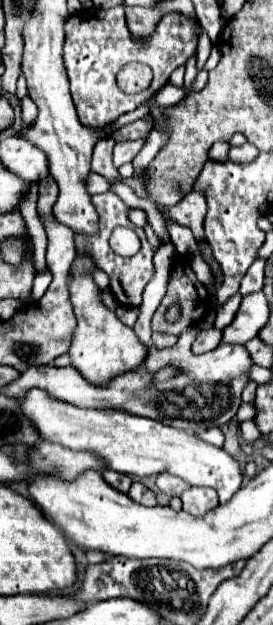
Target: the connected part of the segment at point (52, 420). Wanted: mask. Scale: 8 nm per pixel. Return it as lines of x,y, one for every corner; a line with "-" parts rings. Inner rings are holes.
41,389
27,391
21,399
17,399
17,403
21,413
37,429
39,439
59,443
71,451
89,451
113,471
135,477
149,477
169,471
189,485
215,489
219,493
219,503
227,503
241,487
243,471
239,463
223,449
209,445
187,431
173,429
155,419
131,415
129,411
121,409
73,407
61,399
53,399
53,395

